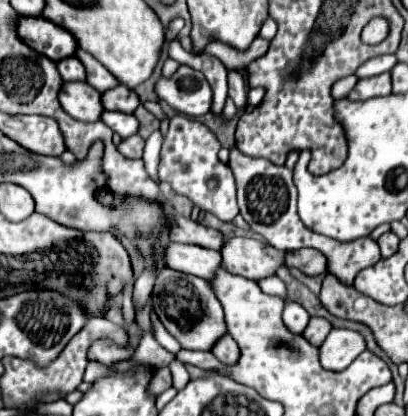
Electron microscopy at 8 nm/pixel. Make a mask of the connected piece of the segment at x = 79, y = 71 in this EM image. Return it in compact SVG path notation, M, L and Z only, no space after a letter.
M65 57L65 59L57 61L57 69L59 69L59 75L63 81L85 81L83 65L75 57Z

